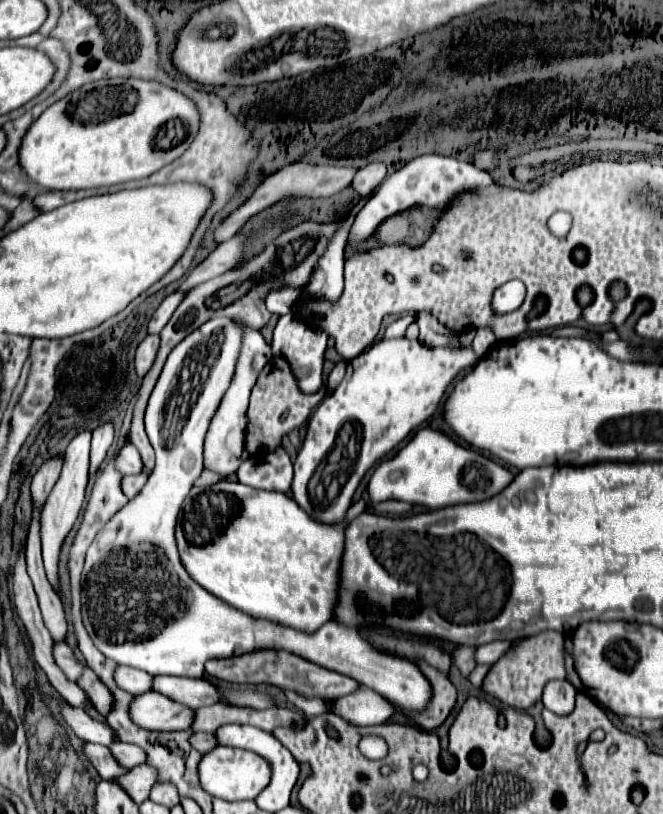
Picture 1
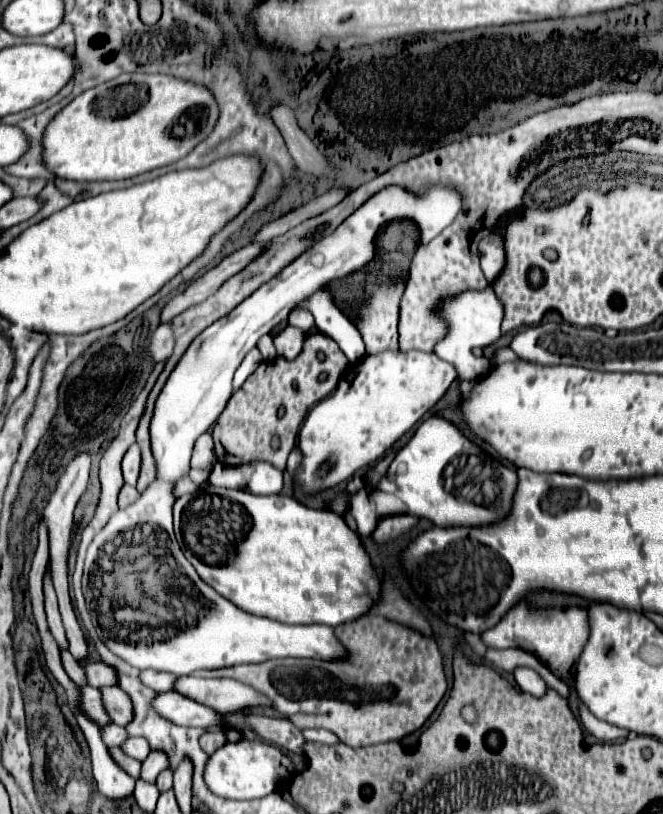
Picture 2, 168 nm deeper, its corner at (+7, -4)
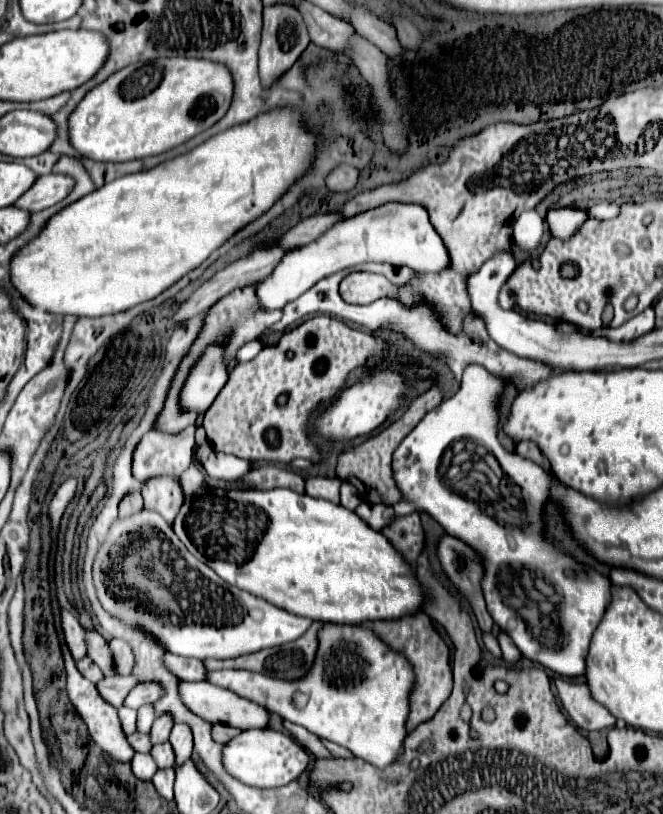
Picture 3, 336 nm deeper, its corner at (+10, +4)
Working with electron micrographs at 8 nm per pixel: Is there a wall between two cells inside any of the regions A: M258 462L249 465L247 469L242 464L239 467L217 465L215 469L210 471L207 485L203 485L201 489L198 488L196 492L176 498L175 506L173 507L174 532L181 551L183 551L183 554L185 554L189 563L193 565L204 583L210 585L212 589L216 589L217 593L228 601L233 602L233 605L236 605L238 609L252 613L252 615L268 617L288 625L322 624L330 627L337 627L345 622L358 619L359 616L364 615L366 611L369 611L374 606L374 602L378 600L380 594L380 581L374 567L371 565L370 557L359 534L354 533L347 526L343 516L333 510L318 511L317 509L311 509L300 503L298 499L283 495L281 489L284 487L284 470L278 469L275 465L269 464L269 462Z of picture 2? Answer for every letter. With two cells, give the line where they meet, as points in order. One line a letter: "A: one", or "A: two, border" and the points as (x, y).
A: two, border (208, 482), (216, 486), (242, 489), (260, 495), (281, 494)

